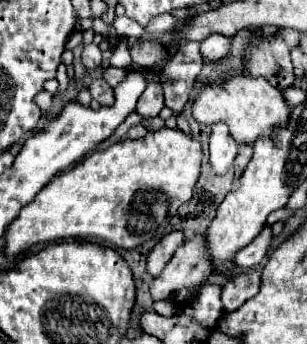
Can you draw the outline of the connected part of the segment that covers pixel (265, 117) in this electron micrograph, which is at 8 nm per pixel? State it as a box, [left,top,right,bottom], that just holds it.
[191,74,289,144]

